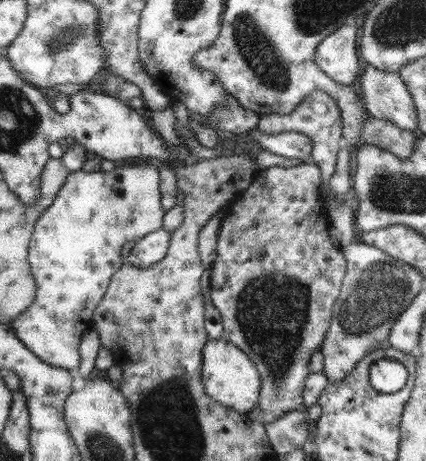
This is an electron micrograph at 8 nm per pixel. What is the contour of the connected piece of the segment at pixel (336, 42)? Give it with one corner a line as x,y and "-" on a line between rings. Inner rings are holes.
355,24
342,25
316,47
316,64
342,87
354,85
359,75
356,31

